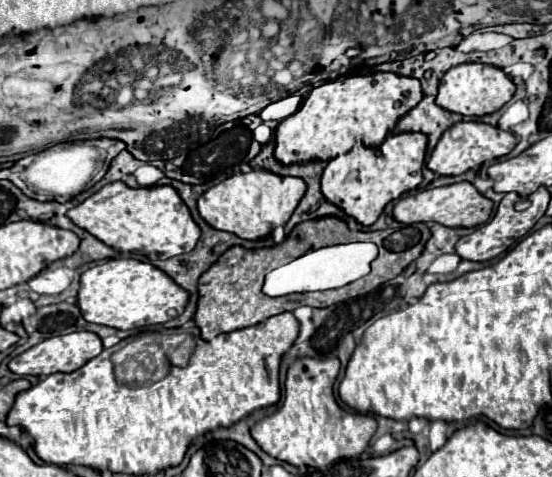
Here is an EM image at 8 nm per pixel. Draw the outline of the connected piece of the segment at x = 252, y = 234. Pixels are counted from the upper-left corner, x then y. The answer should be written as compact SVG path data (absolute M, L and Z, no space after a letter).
M251 170L247 174L233 174L217 186L199 196L197 206L201 218L215 230L237 234L245 240L259 240L269 236L277 226L285 226L305 194L305 182L293 176L277 176L267 170Z

